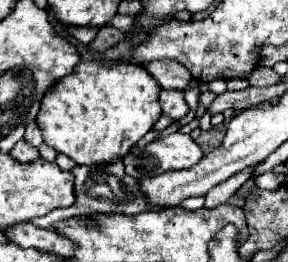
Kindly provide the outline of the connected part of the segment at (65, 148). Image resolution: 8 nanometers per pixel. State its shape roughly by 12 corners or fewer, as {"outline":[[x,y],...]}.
{"outline":[[80,62],[42,100],[44,142],[120,160],[160,118],[142,66]]}

